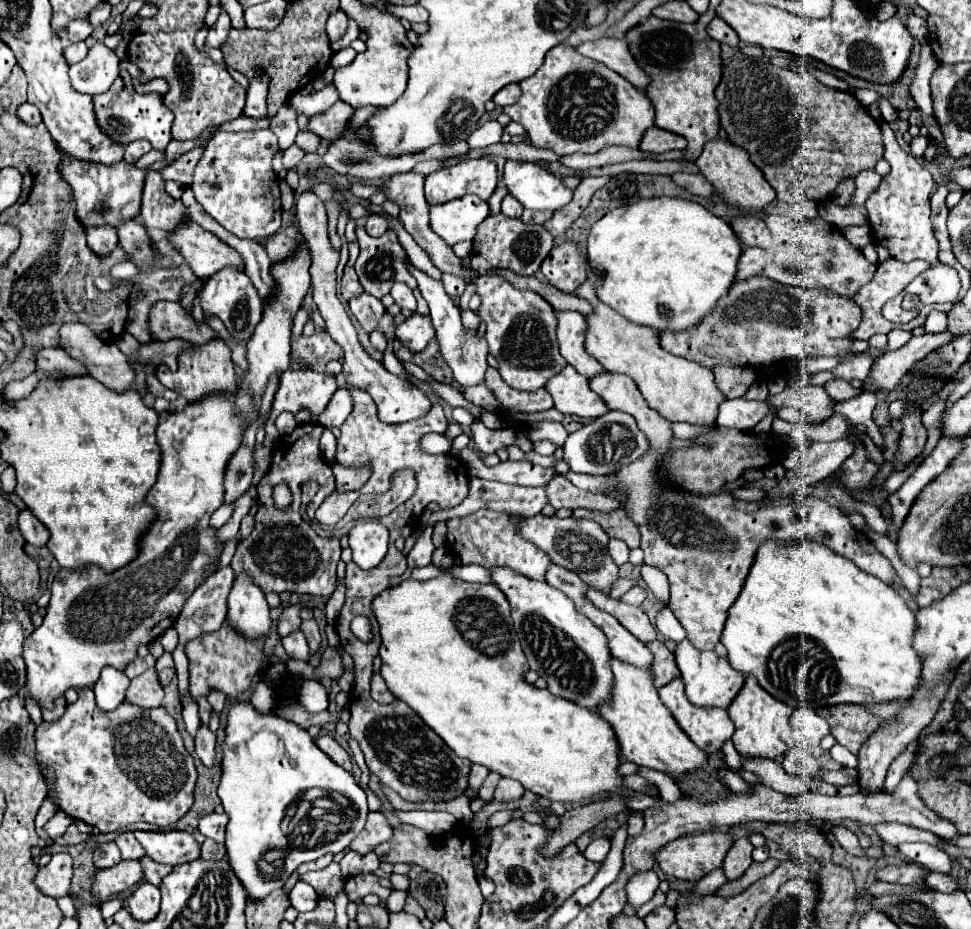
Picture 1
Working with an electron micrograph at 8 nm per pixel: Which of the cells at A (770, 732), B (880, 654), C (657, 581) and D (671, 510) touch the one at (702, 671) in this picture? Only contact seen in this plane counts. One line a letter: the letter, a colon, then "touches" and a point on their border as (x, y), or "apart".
A: touches (737, 693)
B: touches (734, 668)
C: apart
D: touches (697, 647)

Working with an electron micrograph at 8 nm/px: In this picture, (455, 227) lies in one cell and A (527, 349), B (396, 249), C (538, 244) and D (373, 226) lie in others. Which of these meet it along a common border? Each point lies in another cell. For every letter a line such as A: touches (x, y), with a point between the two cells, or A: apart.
A: apart
B: apart
C: touches (478, 226)
D: apart

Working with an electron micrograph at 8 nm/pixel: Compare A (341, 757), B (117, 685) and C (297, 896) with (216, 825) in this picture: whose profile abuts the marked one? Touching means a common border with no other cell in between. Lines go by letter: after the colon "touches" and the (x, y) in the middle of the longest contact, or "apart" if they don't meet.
A: apart
B: apart
C: apart

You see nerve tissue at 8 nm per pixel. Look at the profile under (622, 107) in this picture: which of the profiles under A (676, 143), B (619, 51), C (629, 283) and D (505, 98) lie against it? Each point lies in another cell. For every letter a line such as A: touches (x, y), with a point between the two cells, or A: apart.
A: touches (644, 134)
B: touches (610, 69)
C: apart
D: touches (518, 98)

